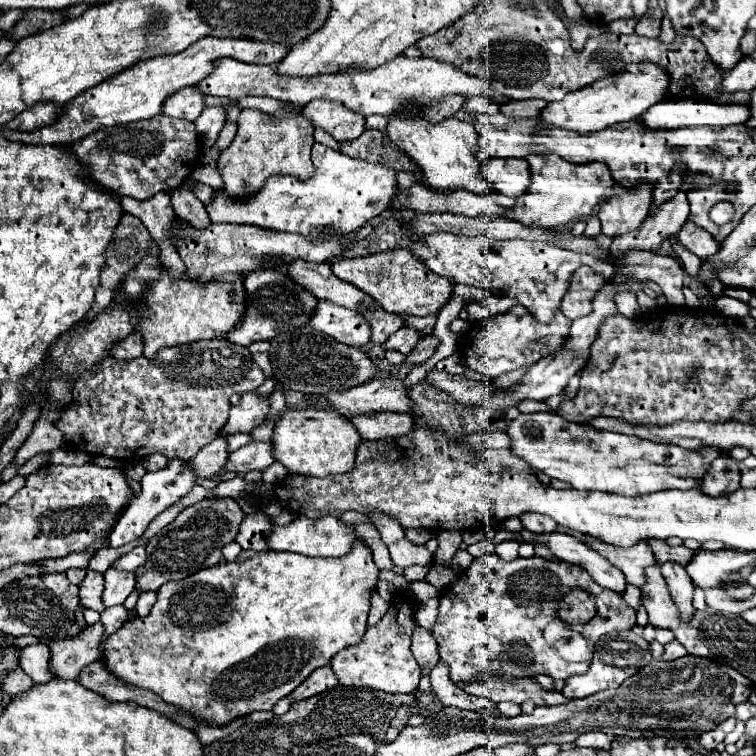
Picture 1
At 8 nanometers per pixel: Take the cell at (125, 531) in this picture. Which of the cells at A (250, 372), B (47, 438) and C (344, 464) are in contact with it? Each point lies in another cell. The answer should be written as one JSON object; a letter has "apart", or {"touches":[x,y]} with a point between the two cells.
{"A":{"touches":[178,458]},"B":"apart","C":"apart"}

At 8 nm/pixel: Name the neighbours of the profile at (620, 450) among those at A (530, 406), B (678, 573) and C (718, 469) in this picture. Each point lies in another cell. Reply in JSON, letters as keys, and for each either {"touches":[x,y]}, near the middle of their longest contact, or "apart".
{"A":{"touches":[538,412]},"B":"apart","C":{"touches":[704,476]}}

